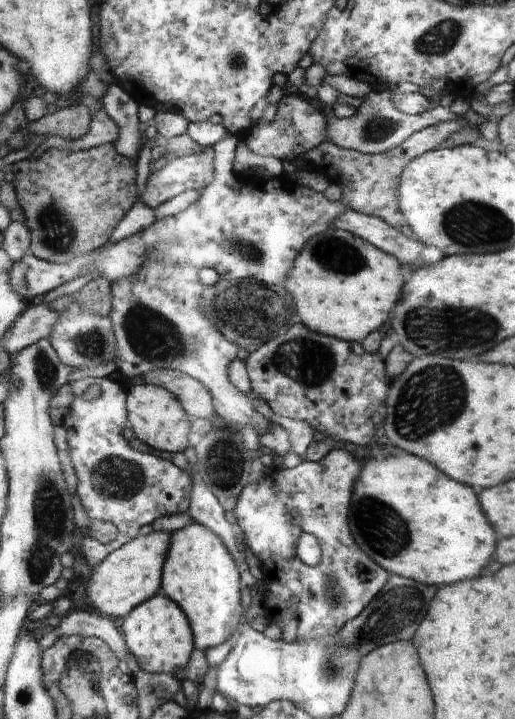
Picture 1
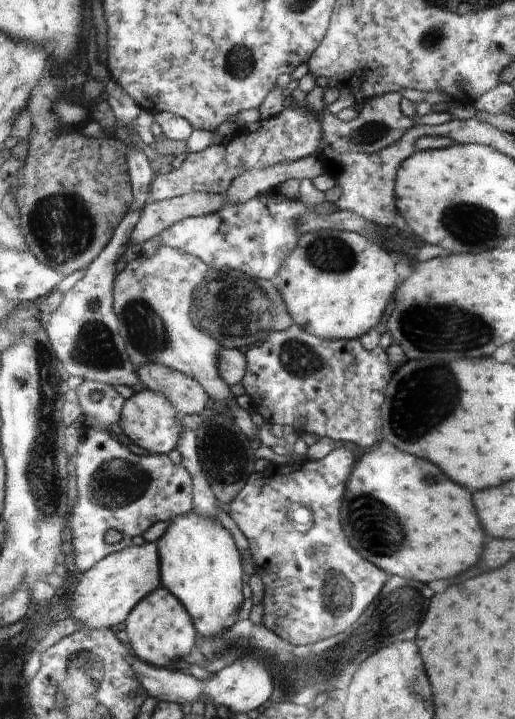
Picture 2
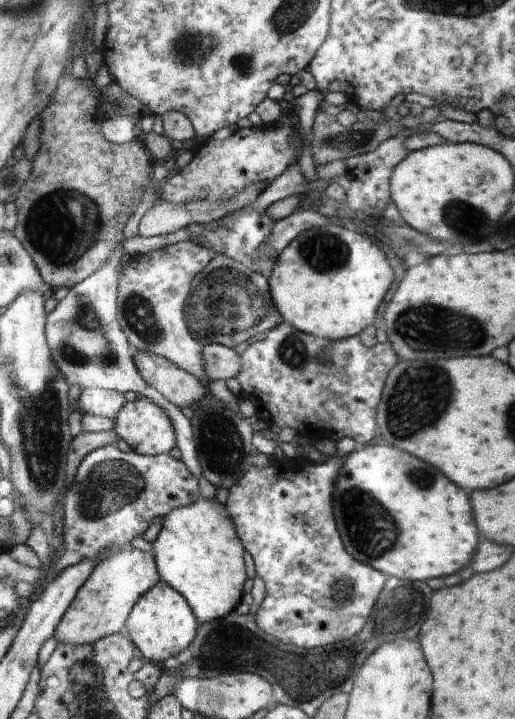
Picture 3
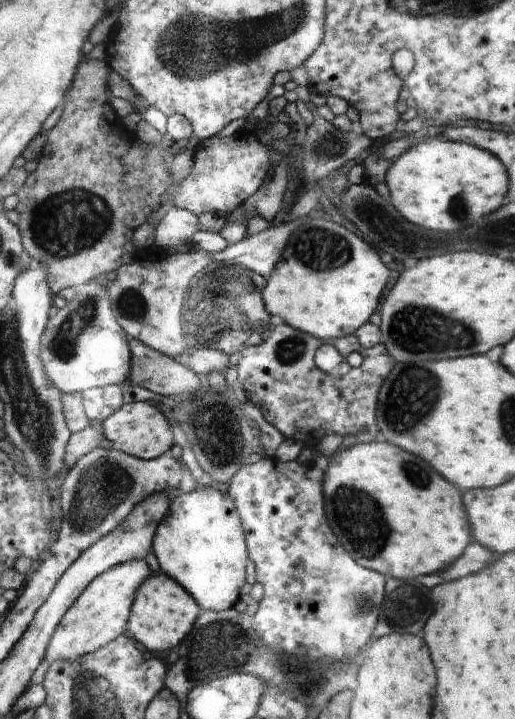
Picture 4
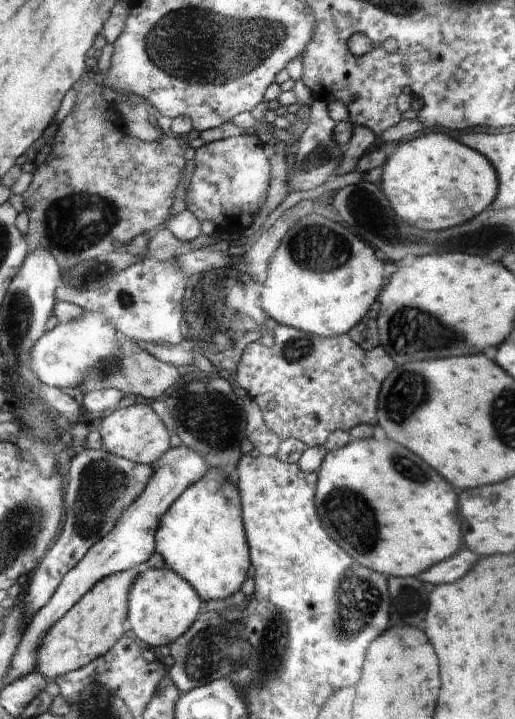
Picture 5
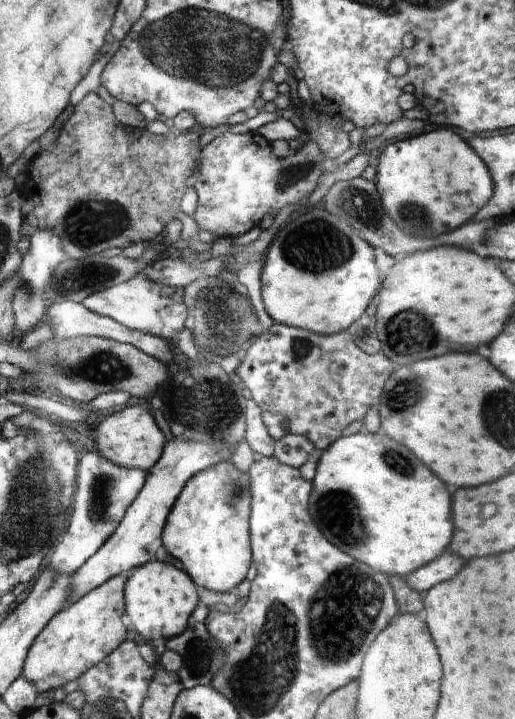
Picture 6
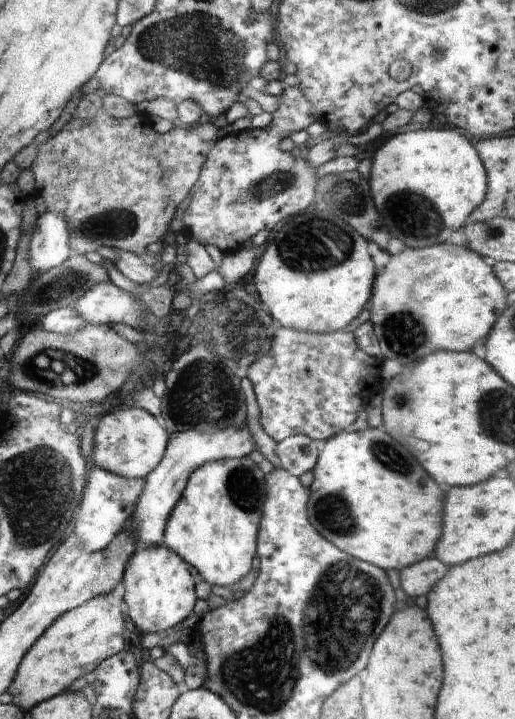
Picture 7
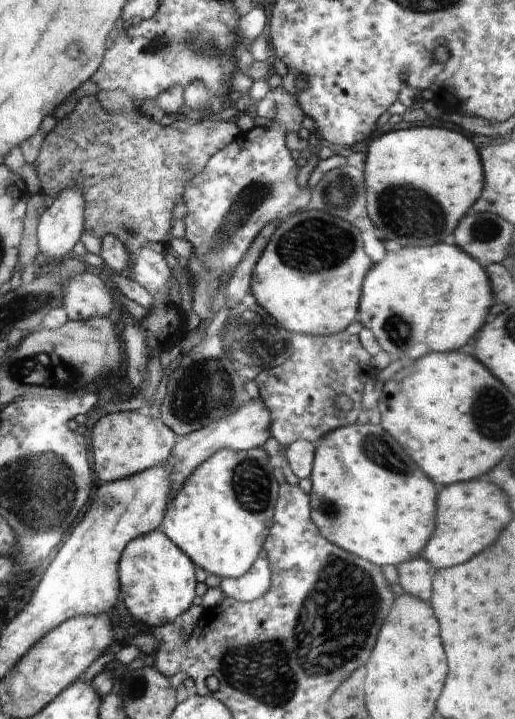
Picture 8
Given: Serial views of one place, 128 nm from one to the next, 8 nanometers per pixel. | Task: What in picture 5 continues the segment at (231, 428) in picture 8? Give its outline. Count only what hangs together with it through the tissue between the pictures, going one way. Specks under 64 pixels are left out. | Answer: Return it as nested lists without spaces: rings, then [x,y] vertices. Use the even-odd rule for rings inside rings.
[[[184,445],[168,449],[159,458],[159,461],[155,462],[154,468],[155,472],[152,473],[151,480],[147,482],[147,488],[132,502],[132,506],[123,514],[116,528],[96,544],[91,552],[87,554],[87,557],[63,578],[63,582],[52,600],[40,612],[35,614],[27,630],[27,636],[24,637],[23,644],[20,645],[19,652],[16,653],[13,661],[13,668],[7,679],[10,685],[25,677],[28,673],[36,672],[39,650],[44,644],[44,639],[47,638],[48,633],[100,581],[103,581],[106,577],[134,569],[148,561],[155,553],[155,534],[158,532],[162,518],[170,511],[174,502],[182,496],[185,489],[202,480],[211,470],[207,460],[198,451]]]

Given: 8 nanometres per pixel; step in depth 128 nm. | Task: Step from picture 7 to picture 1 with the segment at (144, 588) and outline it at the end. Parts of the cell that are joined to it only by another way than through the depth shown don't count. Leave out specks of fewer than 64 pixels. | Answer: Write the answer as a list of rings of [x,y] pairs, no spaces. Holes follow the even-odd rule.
[[[162,590],[132,609],[125,618],[123,631],[140,668],[150,674],[166,673],[181,676],[187,668],[192,650],[195,649],[193,630],[190,630],[188,618]]]

